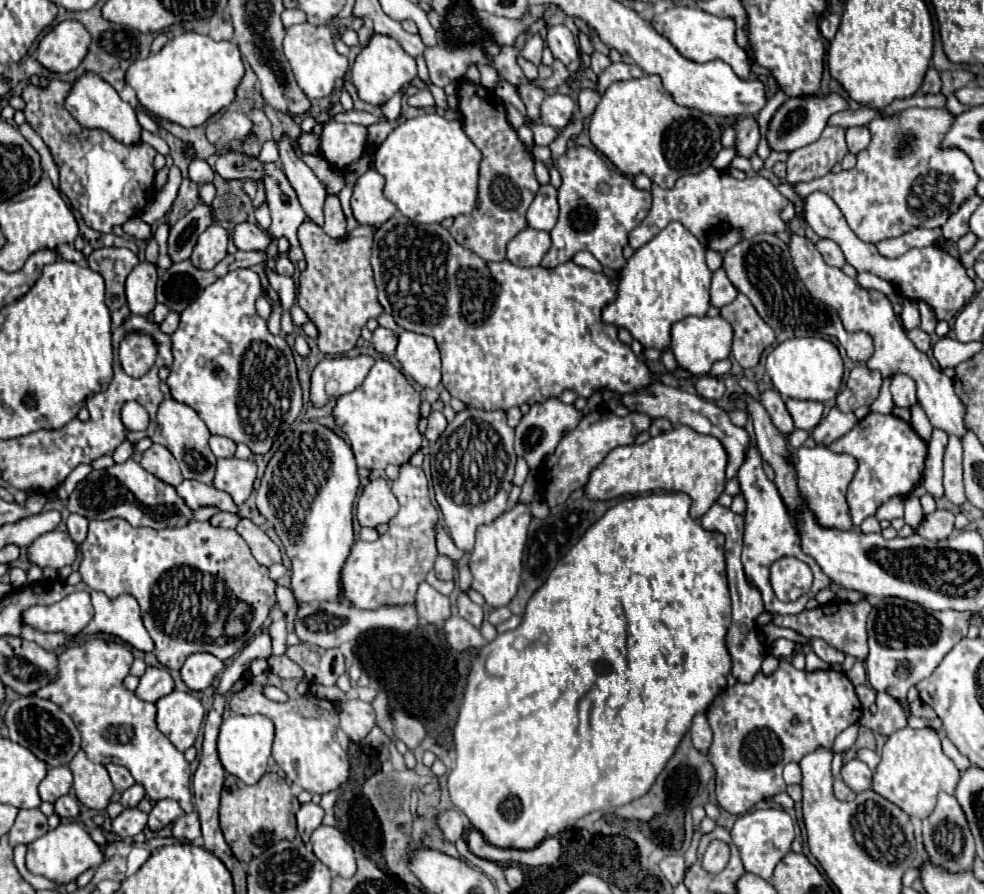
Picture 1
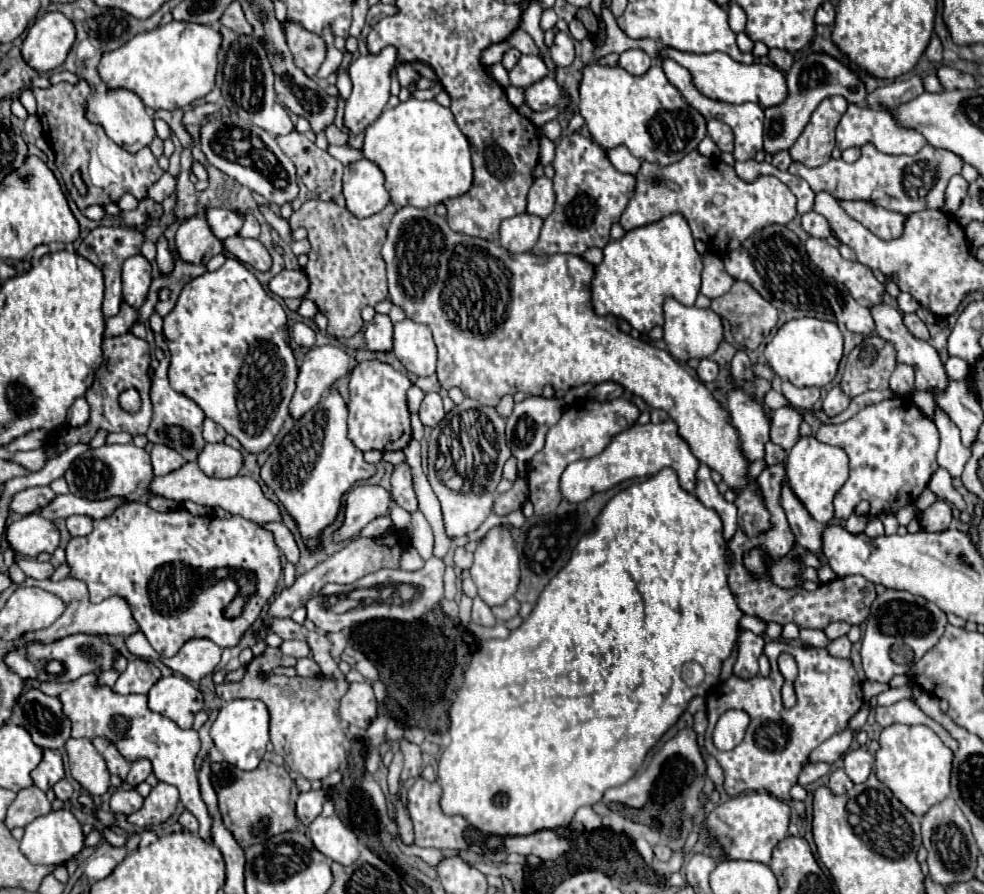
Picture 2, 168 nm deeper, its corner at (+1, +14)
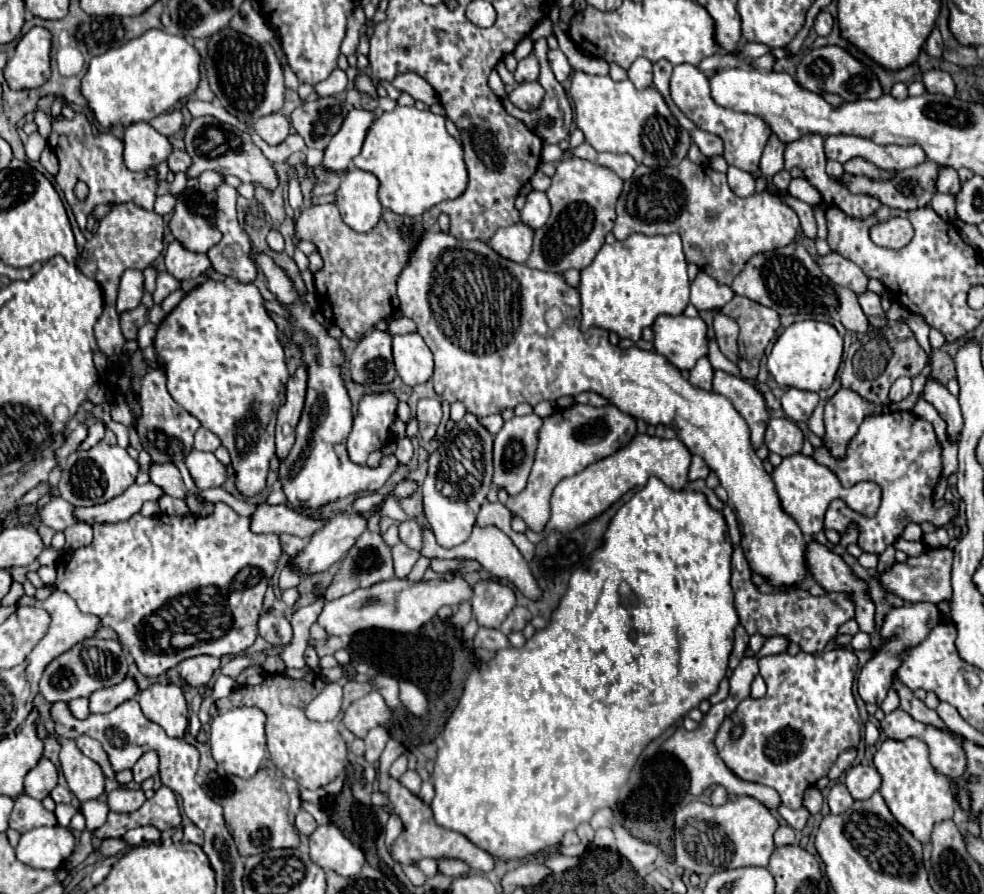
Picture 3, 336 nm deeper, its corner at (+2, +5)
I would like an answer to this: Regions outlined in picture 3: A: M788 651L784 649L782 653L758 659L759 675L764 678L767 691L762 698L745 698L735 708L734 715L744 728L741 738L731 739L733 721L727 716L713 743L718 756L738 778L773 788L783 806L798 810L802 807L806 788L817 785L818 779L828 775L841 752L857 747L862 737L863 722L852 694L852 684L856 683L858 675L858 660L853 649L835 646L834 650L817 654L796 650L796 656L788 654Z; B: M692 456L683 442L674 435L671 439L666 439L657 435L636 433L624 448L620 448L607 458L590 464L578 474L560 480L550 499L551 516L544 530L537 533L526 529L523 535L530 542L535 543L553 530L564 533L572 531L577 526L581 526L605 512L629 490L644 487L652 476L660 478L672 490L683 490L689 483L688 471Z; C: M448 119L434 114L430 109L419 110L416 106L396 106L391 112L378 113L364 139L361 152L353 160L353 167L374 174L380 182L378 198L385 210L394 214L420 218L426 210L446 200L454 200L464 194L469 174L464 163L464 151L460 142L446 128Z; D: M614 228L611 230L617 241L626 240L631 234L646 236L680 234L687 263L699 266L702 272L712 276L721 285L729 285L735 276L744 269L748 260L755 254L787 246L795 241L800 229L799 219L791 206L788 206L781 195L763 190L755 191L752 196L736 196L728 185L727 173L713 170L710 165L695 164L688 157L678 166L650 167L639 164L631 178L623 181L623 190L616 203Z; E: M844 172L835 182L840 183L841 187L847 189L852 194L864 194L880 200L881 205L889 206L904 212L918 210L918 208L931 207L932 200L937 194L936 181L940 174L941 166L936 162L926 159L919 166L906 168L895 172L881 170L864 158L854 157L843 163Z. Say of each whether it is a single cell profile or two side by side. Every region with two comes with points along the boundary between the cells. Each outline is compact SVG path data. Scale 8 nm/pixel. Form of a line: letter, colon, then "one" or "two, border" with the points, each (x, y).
A: one
B: one
C: one
D: one
E: two, border (844, 171), (869, 175), (875, 178), (888, 178), (893, 172)

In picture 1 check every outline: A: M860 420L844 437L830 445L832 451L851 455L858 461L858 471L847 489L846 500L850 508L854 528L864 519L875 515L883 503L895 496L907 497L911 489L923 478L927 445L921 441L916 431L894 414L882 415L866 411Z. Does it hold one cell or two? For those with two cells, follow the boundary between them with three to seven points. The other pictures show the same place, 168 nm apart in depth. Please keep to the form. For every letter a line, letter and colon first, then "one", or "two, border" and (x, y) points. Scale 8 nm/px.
A: one

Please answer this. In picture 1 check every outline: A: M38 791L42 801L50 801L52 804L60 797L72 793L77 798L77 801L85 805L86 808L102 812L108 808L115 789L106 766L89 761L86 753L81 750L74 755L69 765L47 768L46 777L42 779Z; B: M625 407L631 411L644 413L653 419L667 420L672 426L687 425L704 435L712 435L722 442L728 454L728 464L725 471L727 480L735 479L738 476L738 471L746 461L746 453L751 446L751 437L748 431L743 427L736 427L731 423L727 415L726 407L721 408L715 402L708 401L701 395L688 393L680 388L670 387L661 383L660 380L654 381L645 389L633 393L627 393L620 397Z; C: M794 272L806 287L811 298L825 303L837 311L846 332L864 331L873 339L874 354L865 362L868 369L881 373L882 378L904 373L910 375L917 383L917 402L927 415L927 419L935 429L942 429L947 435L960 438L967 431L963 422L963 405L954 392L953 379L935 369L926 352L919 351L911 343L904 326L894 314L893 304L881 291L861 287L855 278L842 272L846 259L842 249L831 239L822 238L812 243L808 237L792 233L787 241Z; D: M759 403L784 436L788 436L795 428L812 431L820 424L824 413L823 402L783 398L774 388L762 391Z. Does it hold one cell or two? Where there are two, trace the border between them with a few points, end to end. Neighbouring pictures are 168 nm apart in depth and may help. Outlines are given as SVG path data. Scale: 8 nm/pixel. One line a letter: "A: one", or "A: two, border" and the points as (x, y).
A: two, border (67, 765), (73, 777), (72, 792)
B: one
C: two, border (815, 243), (821, 257), (832, 266), (840, 269)
D: two, border (785, 398), (784, 404), (794, 428)

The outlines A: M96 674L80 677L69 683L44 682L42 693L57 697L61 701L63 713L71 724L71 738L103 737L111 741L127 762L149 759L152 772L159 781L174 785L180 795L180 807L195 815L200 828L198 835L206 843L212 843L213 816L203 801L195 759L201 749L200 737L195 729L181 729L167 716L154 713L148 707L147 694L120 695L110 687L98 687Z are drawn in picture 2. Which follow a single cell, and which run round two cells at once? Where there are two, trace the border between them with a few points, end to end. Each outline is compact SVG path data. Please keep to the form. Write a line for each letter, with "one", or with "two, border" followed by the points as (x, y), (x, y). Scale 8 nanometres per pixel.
A: one

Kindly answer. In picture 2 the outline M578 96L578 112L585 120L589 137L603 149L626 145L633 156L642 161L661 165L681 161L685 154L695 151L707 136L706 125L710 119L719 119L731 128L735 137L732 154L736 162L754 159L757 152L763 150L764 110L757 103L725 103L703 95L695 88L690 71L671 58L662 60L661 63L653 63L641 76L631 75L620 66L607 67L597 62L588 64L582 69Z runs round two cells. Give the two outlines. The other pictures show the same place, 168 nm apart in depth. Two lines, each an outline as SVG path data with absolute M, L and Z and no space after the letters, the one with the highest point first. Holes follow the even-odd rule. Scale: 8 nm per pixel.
M668 58L662 60L660 66L665 76L667 76L669 83L678 89L679 94L685 99L685 102L693 107L693 109L697 109L697 111L705 117L705 120L719 119L719 121L722 121L731 128L735 137L735 149L732 154L736 162L754 159L757 152L763 150L764 110L761 109L757 103L747 102L743 104L733 104L711 99L695 88L693 76L691 76L690 71L685 69L682 65L678 65L677 61Z
M597 62L588 64L582 69L578 96L578 112L585 120L589 137L603 149L626 145L639 160L670 165L681 161L685 154L695 151L702 139L707 136L707 120L697 109L688 105L678 89L669 83L660 63L653 63L641 76L631 75L620 66L607 67Z

